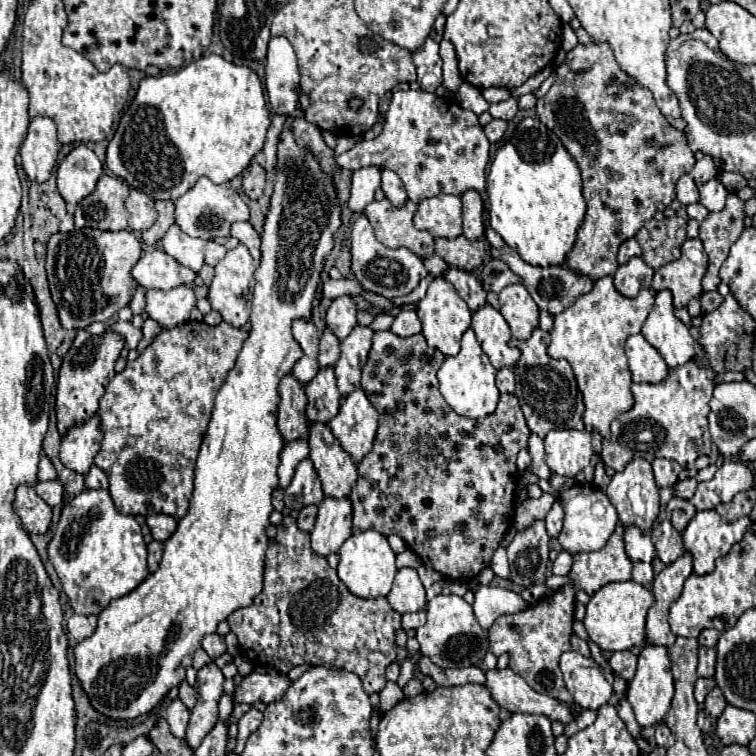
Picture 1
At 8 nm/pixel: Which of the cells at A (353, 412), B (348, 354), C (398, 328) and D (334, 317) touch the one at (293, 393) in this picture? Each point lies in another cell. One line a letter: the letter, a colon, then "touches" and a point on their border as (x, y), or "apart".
A: apart
B: apart
C: apart
D: apart

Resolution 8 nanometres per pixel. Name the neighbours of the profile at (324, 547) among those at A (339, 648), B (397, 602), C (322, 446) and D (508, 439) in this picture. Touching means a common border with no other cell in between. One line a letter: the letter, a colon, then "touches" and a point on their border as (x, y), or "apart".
A: touches (312, 548)
B: apart
C: touches (336, 497)
D: touches (352, 514)

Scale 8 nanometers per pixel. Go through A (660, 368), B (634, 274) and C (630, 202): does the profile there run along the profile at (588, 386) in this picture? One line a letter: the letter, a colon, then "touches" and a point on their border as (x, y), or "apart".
A: touches (626, 356)
B: touches (623, 294)
C: touches (603, 276)

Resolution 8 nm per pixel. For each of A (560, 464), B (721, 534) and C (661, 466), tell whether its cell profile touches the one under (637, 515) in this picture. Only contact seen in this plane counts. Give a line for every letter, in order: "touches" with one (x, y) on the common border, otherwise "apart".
A: apart
B: apart
C: touches (653, 476)

